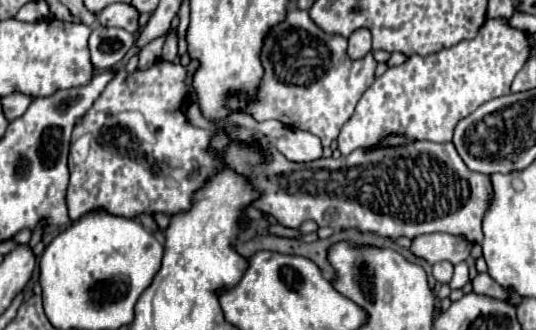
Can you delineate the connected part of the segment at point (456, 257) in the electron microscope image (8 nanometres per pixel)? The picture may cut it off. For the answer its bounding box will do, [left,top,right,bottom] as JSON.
[411,233,473,265]

